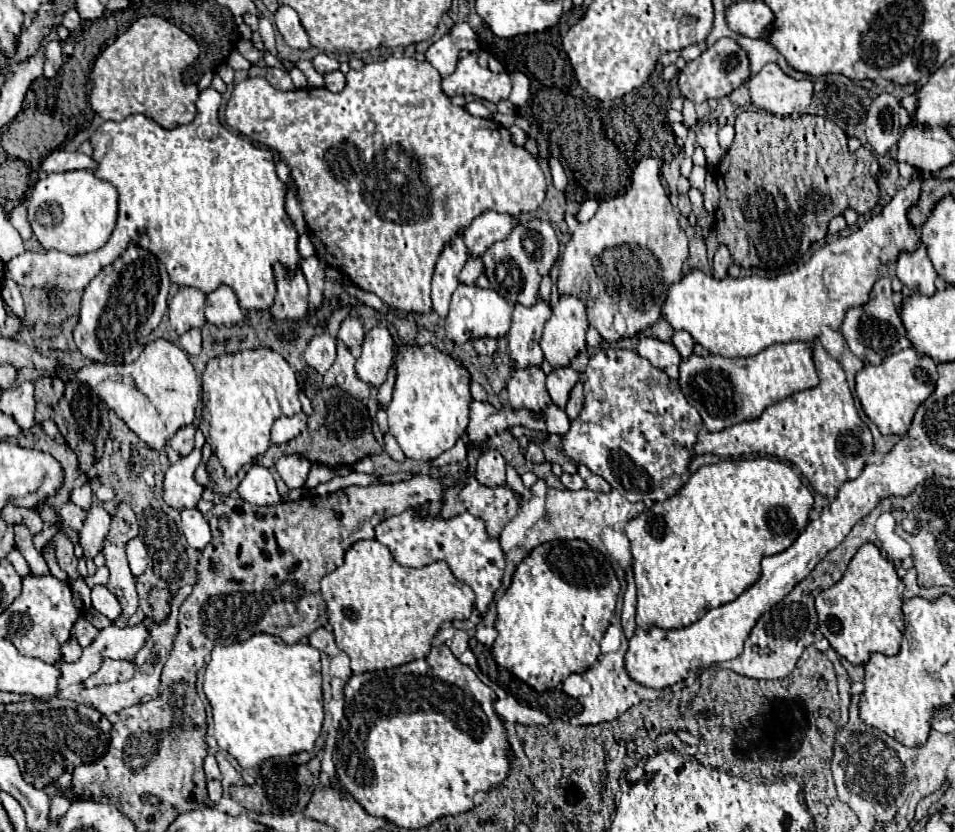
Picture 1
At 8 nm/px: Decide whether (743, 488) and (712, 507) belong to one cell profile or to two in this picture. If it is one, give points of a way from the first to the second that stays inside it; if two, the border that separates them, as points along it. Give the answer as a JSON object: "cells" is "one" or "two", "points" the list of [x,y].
{"cells":"one","points":[[729,501]]}

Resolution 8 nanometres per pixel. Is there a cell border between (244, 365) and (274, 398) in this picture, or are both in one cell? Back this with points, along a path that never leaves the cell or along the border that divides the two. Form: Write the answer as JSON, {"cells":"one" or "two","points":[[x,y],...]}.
{"cells":"one","points":[[261,380]]}

